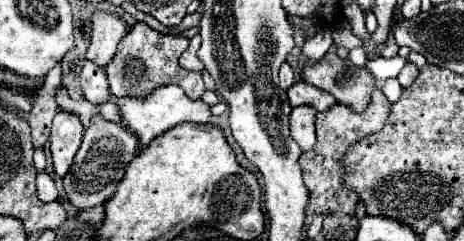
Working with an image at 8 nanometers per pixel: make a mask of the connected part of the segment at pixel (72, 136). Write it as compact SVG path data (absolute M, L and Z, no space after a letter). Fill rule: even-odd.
M58 111L50 135L50 153L54 161L54 171L58 177L64 177L72 165L72 159L80 147L84 125L74 113Z

